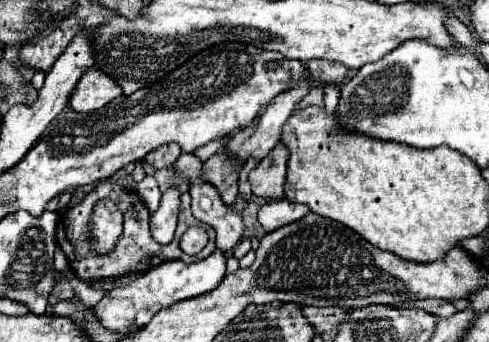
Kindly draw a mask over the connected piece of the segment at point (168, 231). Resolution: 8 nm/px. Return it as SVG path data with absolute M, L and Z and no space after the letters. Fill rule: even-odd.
M171 187L167 193L163 193L159 209L151 215L151 237L157 243L169 243L173 239L179 213L179 195L179 189Z

